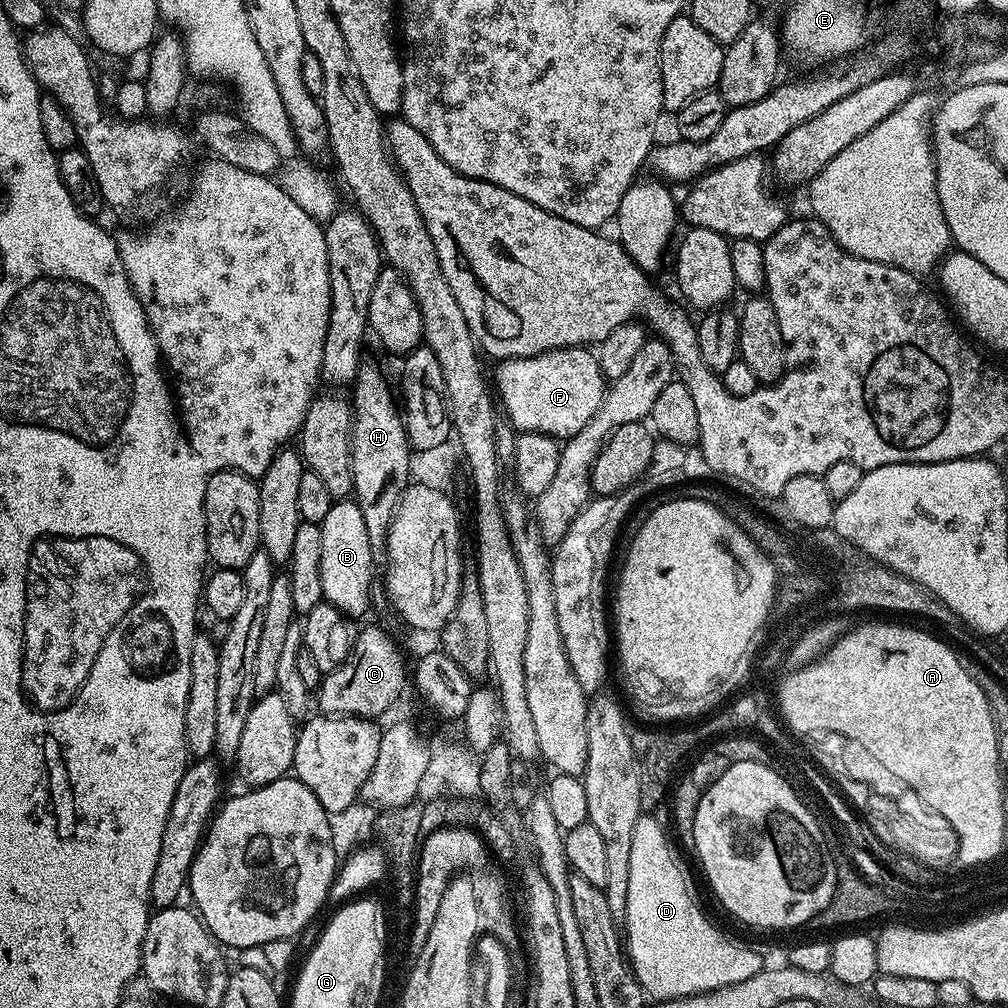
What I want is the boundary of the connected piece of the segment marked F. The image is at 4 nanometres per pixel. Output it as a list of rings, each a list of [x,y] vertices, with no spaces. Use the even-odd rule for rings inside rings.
[[[584,346],[555,348],[530,358],[501,360],[495,365],[494,388],[503,415],[517,433],[541,432],[547,436],[567,438],[578,434],[578,430],[594,418],[594,410],[598,410],[604,401],[606,381],[599,359],[588,352],[591,351]]]

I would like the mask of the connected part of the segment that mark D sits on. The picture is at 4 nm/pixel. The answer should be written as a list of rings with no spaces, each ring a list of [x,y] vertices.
[[[641,814],[638,818],[638,822],[634,826],[634,842],[630,846],[630,890],[626,898],[626,914],[628,915],[626,921],[626,951],[629,960],[632,961],[632,970],[636,973],[638,982],[643,986],[645,993],[647,993],[651,999],[653,996],[653,1001],[656,1002],[661,1000],[681,1000],[684,996],[699,996],[706,992],[713,992],[715,988],[729,987],[761,972],[761,960],[752,946],[739,948],[734,941],[724,940],[723,934],[720,933],[714,925],[708,924],[707,918],[704,917],[703,910],[696,905],[695,898],[688,893],[688,880],[684,877],[684,872],[680,869],[680,864],[676,861],[676,856],[672,853],[671,846],[668,845],[668,836],[664,833],[663,826],[655,820],[656,818],[657,817],[652,814]]]

